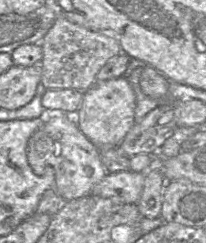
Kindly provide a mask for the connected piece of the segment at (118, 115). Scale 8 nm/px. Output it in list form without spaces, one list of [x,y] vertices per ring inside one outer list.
[[[125,76],[96,82],[84,92],[83,101],[74,116],[80,131],[97,147],[117,147],[135,124],[136,95]]]

